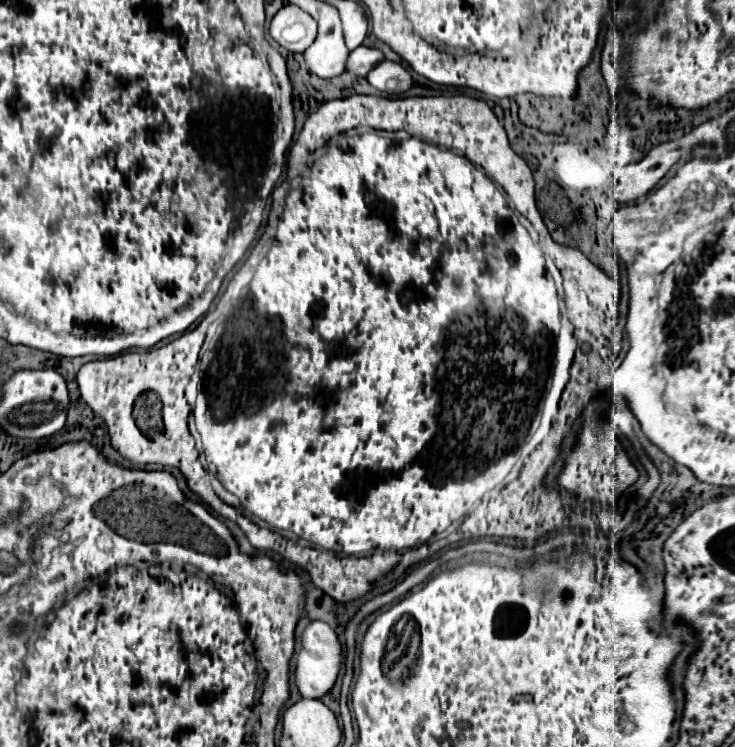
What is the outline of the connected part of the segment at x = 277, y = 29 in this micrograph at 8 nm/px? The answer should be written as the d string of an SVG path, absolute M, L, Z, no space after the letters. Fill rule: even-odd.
M286 4L270 22L270 36L290 52L304 52L316 38L316 20L298 6Z

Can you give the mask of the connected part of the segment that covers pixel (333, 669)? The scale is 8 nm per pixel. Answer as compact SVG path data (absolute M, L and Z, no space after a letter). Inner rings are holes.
M312 622L302 636L302 650L298 654L298 666L296 666L296 684L304 698L322 698L326 696L340 672L342 666L342 644L336 636L336 632L326 622Z

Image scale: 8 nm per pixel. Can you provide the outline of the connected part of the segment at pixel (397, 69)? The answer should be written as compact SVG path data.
M390 60L380 62L366 78L374 88L388 95L404 94L414 84L410 72L402 64L396 64Z

